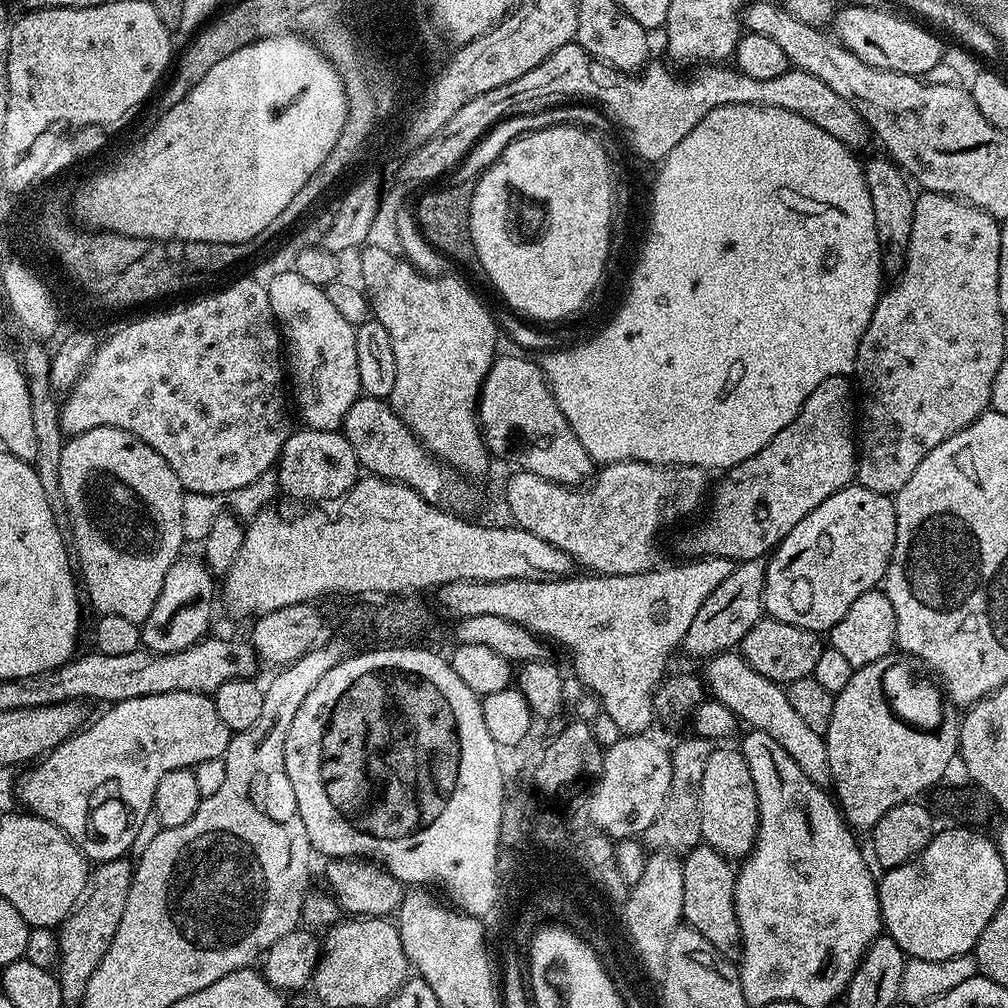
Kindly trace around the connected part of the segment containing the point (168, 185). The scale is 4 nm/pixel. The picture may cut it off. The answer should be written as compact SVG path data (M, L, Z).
M300 34L268 36L255 43L243 45L240 49L222 58L211 66L205 77L194 84L184 100L178 102L160 117L161 120L144 136L141 144L136 144L117 164L109 166L105 172L92 176L84 184L84 201L80 208L89 229L107 230L119 235L136 236L146 240L189 240L190 242L244 243L256 237L263 237L266 226L290 203L290 198L298 193L310 176L318 170L343 128L348 116L347 95L344 93L343 78L336 73L332 62L323 57L311 39Z

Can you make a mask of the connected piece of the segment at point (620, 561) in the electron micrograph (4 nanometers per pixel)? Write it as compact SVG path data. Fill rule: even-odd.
M641 460L614 462L603 465L583 490L573 490L567 484L555 484L546 478L538 478L538 474L523 470L513 473L504 484L504 500L508 503L509 514L516 519L513 520L515 527L542 538L542 542L558 546L560 550L570 554L577 565L582 564L586 567L583 569L589 573L601 576L625 576L649 571L657 563L656 548L652 545L656 535L667 524L674 523L679 516L688 516L699 508L701 511L710 492L709 473L689 464L665 466L647 464Z

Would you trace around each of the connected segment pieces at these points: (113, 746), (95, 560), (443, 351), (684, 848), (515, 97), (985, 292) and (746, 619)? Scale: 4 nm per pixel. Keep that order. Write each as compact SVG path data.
M167 692L166 694L154 694L153 696L143 696L142 698L130 698L129 700L113 703L109 708L112 709L109 712L102 713L92 725L89 723L87 727L77 732L75 736L69 736L67 740L63 740L58 747L52 749L39 762L33 763L27 769L29 772L25 776L21 775L18 780L19 803L31 815L41 816L43 820L48 820L54 826L58 826L58 830L65 832L79 846L81 852L88 857L89 861L92 862L119 860L127 857L129 855L128 851L132 848L132 843L139 838L140 831L144 828L144 823L150 820L153 815L154 790L158 790L160 779L166 774L170 774L170 770L192 768L195 765L206 762L208 759L223 757L224 747L226 747L230 739L228 728L216 717L215 699L203 692Z
M98 426L94 430L86 430L82 434L72 436L65 443L62 450L62 462L58 466L58 478L62 486L63 497L66 498L70 540L74 545L74 560L78 565L79 575L82 577L82 588L86 593L87 603L89 600L97 608L97 613L118 614L118 618L130 618L130 622L143 625L150 610L154 610L154 602L158 602L158 594L162 594L162 582L166 582L166 570L170 570L172 563L180 559L182 555L180 547L185 547L186 544L182 530L182 502L186 493L182 482L178 482L178 474L174 474L174 470L170 470L166 458L162 458L162 454L158 454L158 450L146 446L146 442L142 442L134 434L121 428Z
M367 248L359 253L360 276L364 279L362 287L371 315L382 322L390 334L394 358L398 362L398 378L394 378L394 390L390 397L393 412L441 464L464 478L482 475L488 468L490 453L480 432L477 408L480 387L484 385L486 374L498 355L497 321L492 321L487 306L462 281L455 280L454 275L424 275L403 255L395 252L395 256L388 248Z
M688 734L685 740L678 741L674 746L671 745L672 774L668 801L662 806L658 818L650 822L650 826L643 835L649 849L671 850L676 854L686 854L701 843L700 787L702 786L702 774L706 770L706 761L710 759L713 747L713 741L695 734Z
M575 42L562 46L546 58L546 62L538 62L534 70L522 74L522 78L514 78L514 82L506 82L506 86L498 86L495 90L486 90L486 94L478 94L478 98L470 98L466 106L450 117L448 132L456 132L452 136L452 144L440 152L440 148L432 148L428 152L428 164L432 160L440 160L436 164L436 172L440 168L452 169L452 152L456 152L456 161L464 161L470 149L477 144L495 124L507 120L509 116L531 116L534 112L543 112L545 108L567 105L568 100L581 96L584 100L593 100L601 104L612 115L612 120L628 135L631 151L642 158L662 158L663 160L702 122L710 110L721 108L727 104L753 104L754 106L778 106L782 110L790 110L818 126L830 138L838 138L846 147L853 150L864 148L870 141L868 123L846 102L822 82L822 78L814 78L814 74L804 72L801 68L789 67L787 72L778 74L778 78L750 78L750 74L742 74L735 66L704 66L693 76L683 80L675 76L664 64L649 63L639 74L620 72L595 60L582 45Z
M921 191L915 197L914 220L910 231L908 252L904 256L904 267L901 269L897 284L893 288L885 287L880 293L880 301L876 304L874 314L870 318L870 326L866 326L866 334L862 334L858 354L856 355L855 375L860 376L858 392L864 395L864 401L859 401L858 408L864 411L864 417L858 420L858 463L855 479L859 487L874 490L883 496L892 496L900 492L906 482L910 482L910 474L918 470L918 462L934 450L934 446L942 446L946 438L958 434L970 422L974 422L983 412L990 408L990 386L994 386L994 374L998 374L998 366L1006 358L1004 352L1004 324L1006 318L998 306L998 254L1000 253L1001 221L995 220L981 208L976 208L964 200L947 196L941 192Z
M763 559L737 563L730 578L726 578L718 590L710 593L706 602L702 602L702 610L694 614L694 622L690 622L690 630L686 630L684 635L683 651L688 651L692 656L711 658L719 652L735 649L741 638L765 615L764 579L767 569Z

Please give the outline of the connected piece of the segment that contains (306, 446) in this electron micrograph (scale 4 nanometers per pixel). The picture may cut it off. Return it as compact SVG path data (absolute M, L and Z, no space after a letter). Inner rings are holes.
M301 427L282 446L278 461L280 492L296 500L335 502L347 494L358 479L356 455L343 431L327 432Z

